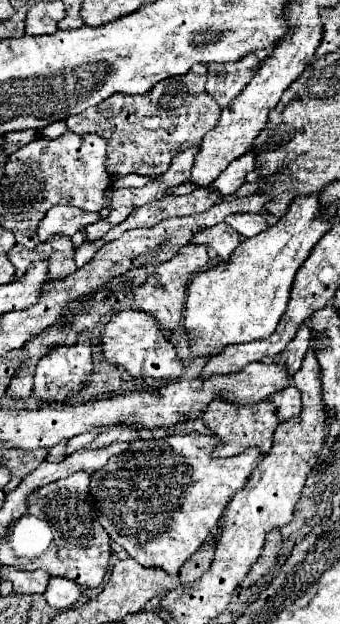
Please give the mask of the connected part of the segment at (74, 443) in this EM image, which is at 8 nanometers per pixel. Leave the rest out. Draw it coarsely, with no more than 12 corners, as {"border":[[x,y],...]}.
{"border":[[99,430],[75,436],[67,444],[67,452],[75,452],[87,446]]}

